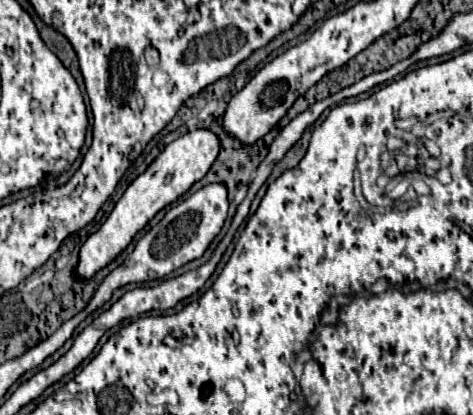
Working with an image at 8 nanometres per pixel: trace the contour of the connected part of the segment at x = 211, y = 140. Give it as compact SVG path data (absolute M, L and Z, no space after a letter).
M192 130L174 140L166 146L166 150L148 166L144 174L140 174L124 192L124 196L118 200L106 222L84 242L80 248L80 260L74 270L74 278L88 280L98 270L108 266L120 252L128 248L128 244L134 240L134 236L168 204L172 204L176 198L180 198L184 192L190 190L194 182L198 182L216 160L218 152L218 138L210 130Z

